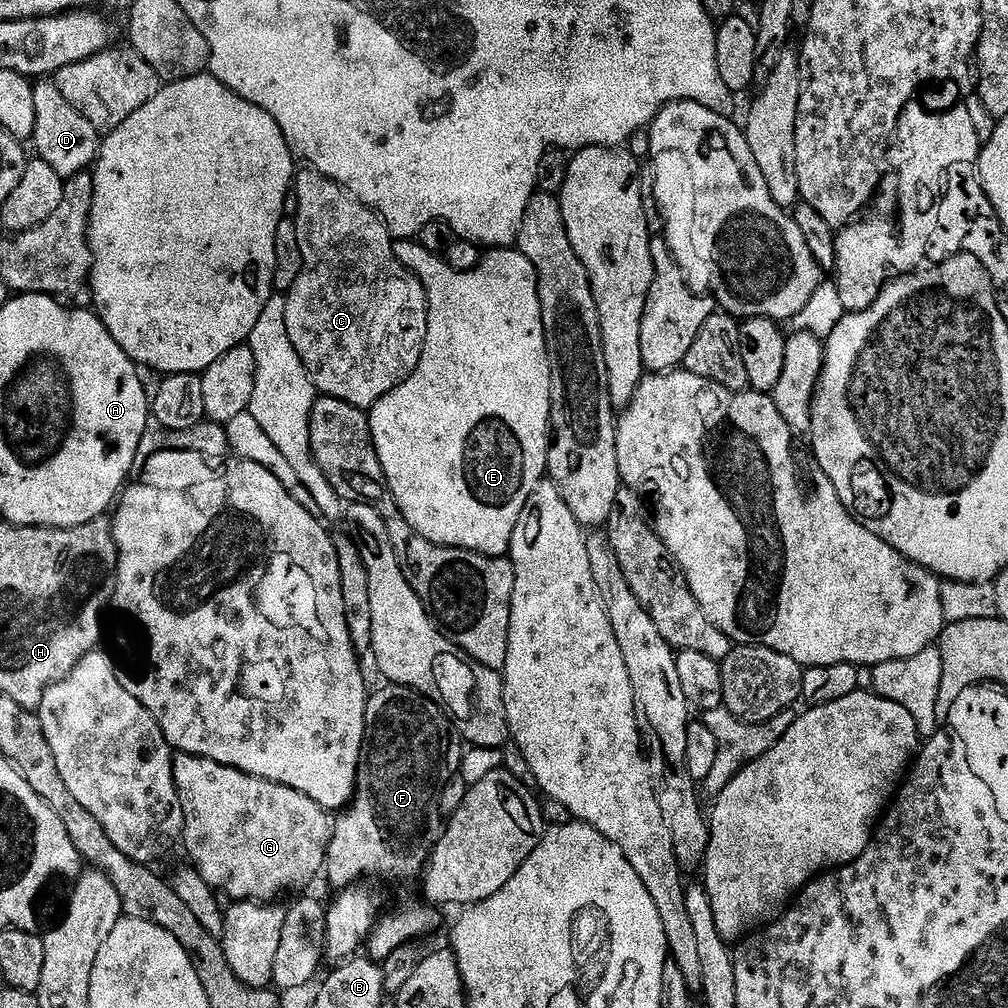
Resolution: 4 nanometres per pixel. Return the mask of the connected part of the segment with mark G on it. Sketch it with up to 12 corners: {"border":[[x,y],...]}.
{"border":[[177,755],[191,867],[232,902],[321,875],[314,798]]}

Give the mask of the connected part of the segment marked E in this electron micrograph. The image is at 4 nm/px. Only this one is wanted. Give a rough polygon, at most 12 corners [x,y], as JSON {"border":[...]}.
{"border":[[415,239],[418,366],[368,412],[422,538],[509,555],[545,479],[532,263]]}

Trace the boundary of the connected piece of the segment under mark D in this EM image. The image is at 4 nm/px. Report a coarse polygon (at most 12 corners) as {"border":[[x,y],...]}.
{"border":[[54,82],[33,87],[35,155],[59,176],[93,167],[101,133]]}

